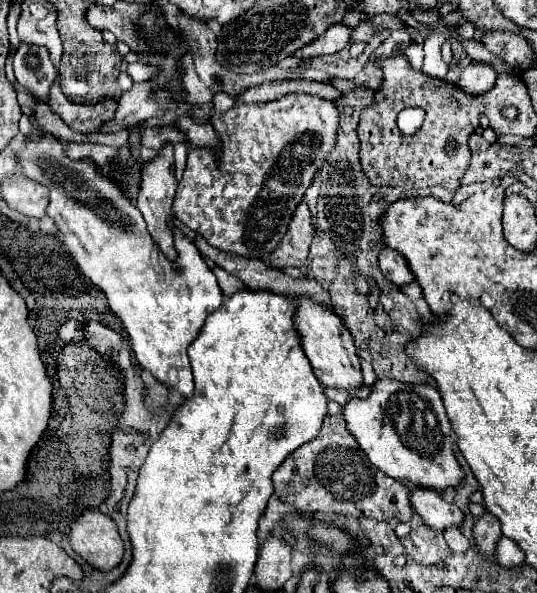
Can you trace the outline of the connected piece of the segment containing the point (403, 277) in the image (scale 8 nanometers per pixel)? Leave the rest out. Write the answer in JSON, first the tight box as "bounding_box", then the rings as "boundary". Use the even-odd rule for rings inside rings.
{"bounding_box":[378,247,414,285],"boundary":[[[384,247],[380,251],[378,265],[380,265],[380,271],[384,271],[384,275],[396,285],[406,285],[414,279],[408,265],[406,265],[406,261],[404,261],[404,257],[398,255],[396,251],[388,249],[388,247]]]}

